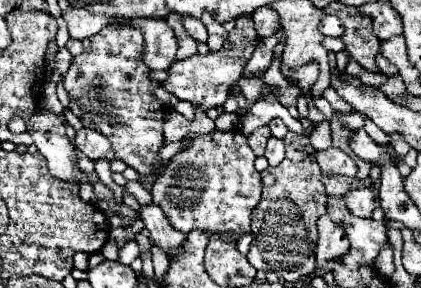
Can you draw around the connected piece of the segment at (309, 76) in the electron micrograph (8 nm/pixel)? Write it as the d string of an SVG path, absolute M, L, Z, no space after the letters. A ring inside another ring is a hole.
M312 62L312 64L306 64L306 66L300 66L300 68L286 68L286 66L282 64L282 66L280 66L280 72L282 72L282 76L284 76L290 84L298 86L302 94L310 94L310 88L312 88L312 84L314 84L316 78L318 78L318 66L316 66L314 62Z

